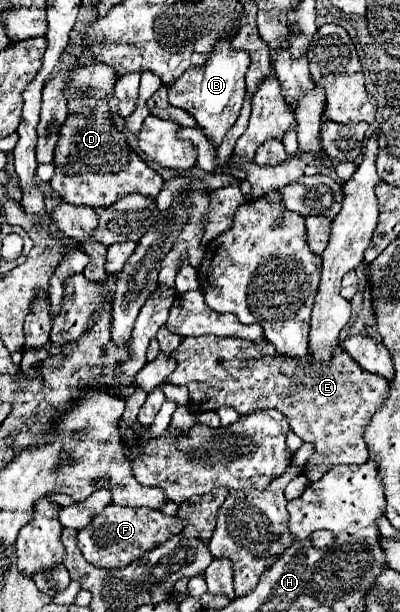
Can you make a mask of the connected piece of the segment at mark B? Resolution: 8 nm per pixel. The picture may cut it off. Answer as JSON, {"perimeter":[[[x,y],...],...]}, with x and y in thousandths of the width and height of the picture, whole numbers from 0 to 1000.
{"perimeter":[[[568,47],[563,57],[533,74],[533,83],[508,106],[473,109],[468,119],[458,119],[438,136],[418,139],[423,168],[433,175],[473,181],[498,208],[508,208],[523,230],[533,230],[533,237],[548,237],[558,221],[593,198],[613,158],[613,119],[623,109],[623,87],[613,80],[583,80],[578,67],[583,54],[578,47]]]}

